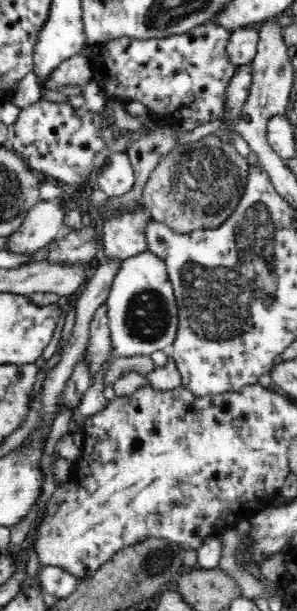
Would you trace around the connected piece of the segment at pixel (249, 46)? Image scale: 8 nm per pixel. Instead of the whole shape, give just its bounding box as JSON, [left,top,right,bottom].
[225,26,258,67]

